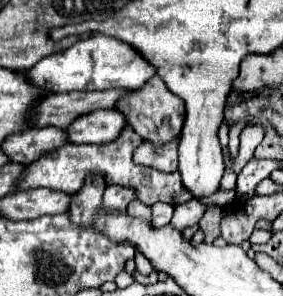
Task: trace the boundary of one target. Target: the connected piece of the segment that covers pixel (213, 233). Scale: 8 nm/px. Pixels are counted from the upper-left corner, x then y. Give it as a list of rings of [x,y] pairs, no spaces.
[[[216,206],[216,210],[208,210],[208,214],[204,214],[204,218],[200,220],[200,230],[206,234],[206,242],[212,244],[218,236],[220,236],[220,210]]]

